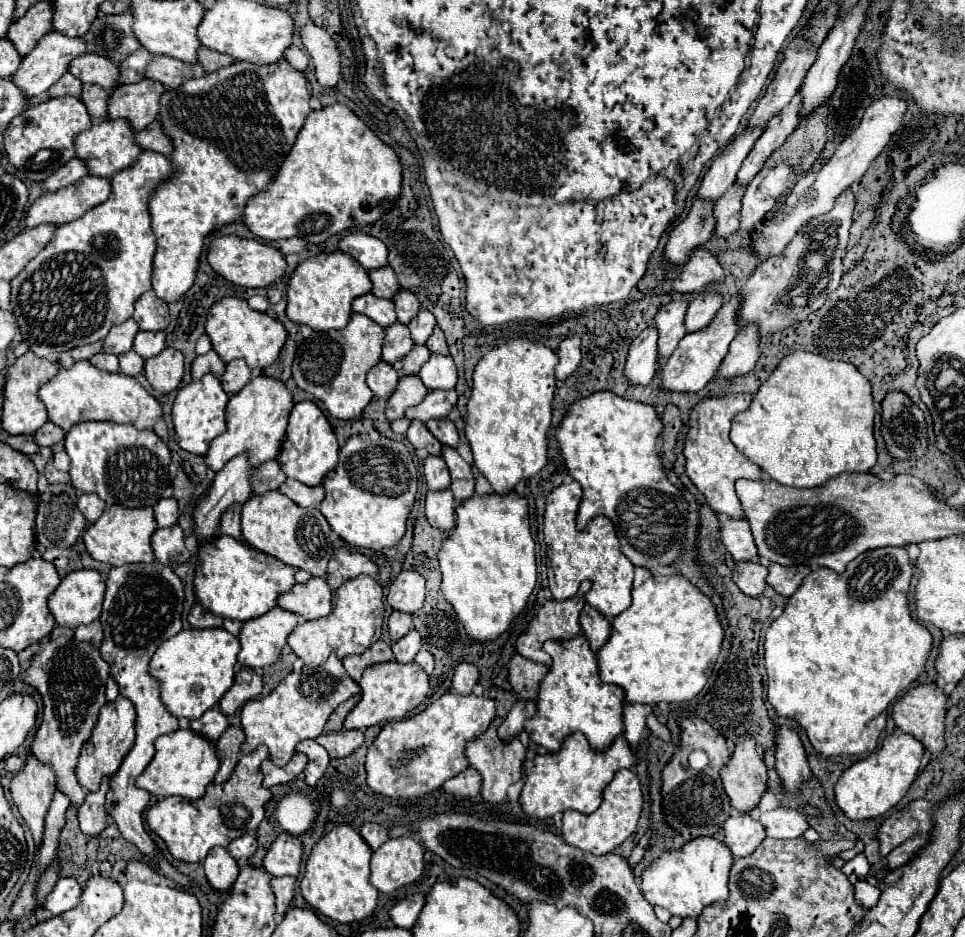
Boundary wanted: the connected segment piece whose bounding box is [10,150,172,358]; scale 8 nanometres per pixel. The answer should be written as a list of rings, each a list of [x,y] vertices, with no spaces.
[[[148,150],[140,154],[140,160],[136,160],[132,168],[116,172],[116,176],[110,178],[112,192],[106,202],[90,208],[90,212],[86,212],[82,218],[56,228],[46,248],[38,256],[34,256],[26,264],[26,268],[10,282],[12,314],[16,316],[16,324],[22,332],[24,342],[36,356],[48,358],[50,354],[60,354],[82,344],[104,340],[112,326],[122,324],[132,316],[134,302],[152,288],[150,276],[156,242],[150,228],[146,202],[152,190],[156,190],[156,186],[166,180],[168,174],[172,174],[172,164],[166,156],[158,156],[156,152]]]

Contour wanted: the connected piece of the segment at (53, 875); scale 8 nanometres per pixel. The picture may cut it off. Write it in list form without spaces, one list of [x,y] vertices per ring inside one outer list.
[[[54,862],[54,864],[50,866],[50,870],[46,870],[46,872],[42,874],[42,878],[40,878],[40,884],[38,884],[38,890],[36,890],[38,908],[42,908],[42,902],[44,902],[46,894],[54,888],[56,880],[58,880],[58,862]]]

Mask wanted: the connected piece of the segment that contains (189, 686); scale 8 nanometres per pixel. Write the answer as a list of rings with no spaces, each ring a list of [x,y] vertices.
[[[192,628],[164,640],[150,660],[150,674],[160,684],[160,700],[168,712],[178,718],[192,720],[200,718],[206,710],[216,706],[234,682],[234,664],[238,652],[238,638],[224,628]]]

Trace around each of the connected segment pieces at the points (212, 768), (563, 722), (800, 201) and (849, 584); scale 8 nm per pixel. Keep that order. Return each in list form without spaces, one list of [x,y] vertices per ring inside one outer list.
[[[190,728],[176,730],[172,734],[160,736],[156,740],[156,754],[152,762],[146,766],[146,770],[136,780],[138,788],[144,788],[146,792],[166,798],[166,796],[182,796],[188,800],[198,800],[204,796],[206,786],[214,780],[214,774],[218,772],[218,756],[214,744],[204,738],[196,736]]]
[[[582,634],[572,640],[546,640],[542,648],[552,656],[552,666],[538,688],[538,714],[524,722],[524,730],[528,732],[530,740],[550,752],[556,752],[566,736],[580,730],[594,750],[606,750],[612,740],[624,732],[624,690],[620,686],[608,686],[600,680],[596,656]]]
[[[886,94],[886,96],[880,96],[878,100],[874,100],[874,102],[866,108],[866,112],[864,112],[864,116],[862,116],[858,128],[856,128],[850,136],[846,136],[846,140],[838,146],[838,150],[836,150],[834,156],[822,166],[822,170],[820,170],[820,172],[800,174],[800,176],[796,178],[796,182],[792,184],[792,192],[786,196],[784,204],[774,212],[774,218],[766,224],[762,236],[760,236],[758,240],[754,240],[754,250],[758,252],[758,256],[770,258],[770,256],[780,254],[780,252],[788,246],[788,242],[796,236],[796,232],[798,232],[808,220],[826,214],[826,212],[832,208],[836,196],[838,196],[842,190],[850,188],[852,182],[860,180],[860,178],[864,176],[866,168],[870,166],[870,162],[884,150],[884,146],[890,142],[892,134],[902,126],[906,108],[908,108],[908,104],[906,104],[906,100],[900,98],[900,96],[888,96],[888,94]]]
[[[886,546],[886,548],[876,548],[876,550],[868,550],[862,552],[860,556],[856,556],[844,570],[844,574],[836,574],[828,568],[818,568],[814,572],[810,572],[804,582],[800,584],[800,588],[794,592],[794,596],[788,598],[788,604],[784,608],[784,612],[770,624],[770,628],[766,630],[766,642],[764,642],[764,650],[766,650],[766,670],[768,670],[768,702],[776,708],[778,714],[796,720],[808,734],[810,744],[824,756],[838,756],[838,754],[862,754],[862,752],[874,752],[876,744],[878,744],[878,736],[886,726],[886,710],[888,706],[904,694],[904,690],[908,690],[912,686],[912,682],[924,674],[924,664],[928,660],[930,648],[932,648],[932,636],[930,632],[916,622],[910,616],[910,608],[908,608],[908,594],[910,594],[910,578],[912,578],[912,562],[908,560],[908,554],[904,548],[898,546]]]

